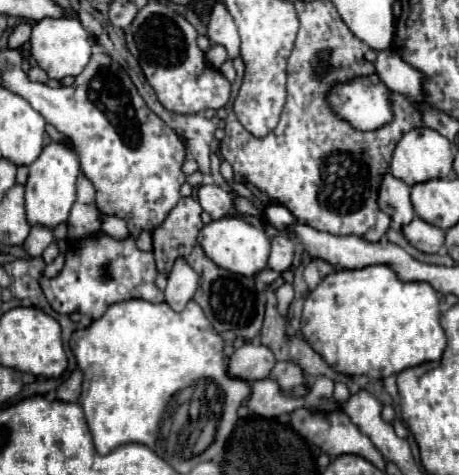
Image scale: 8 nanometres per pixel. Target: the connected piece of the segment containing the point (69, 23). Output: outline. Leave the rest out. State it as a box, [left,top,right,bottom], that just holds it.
[31,16,91,80]

